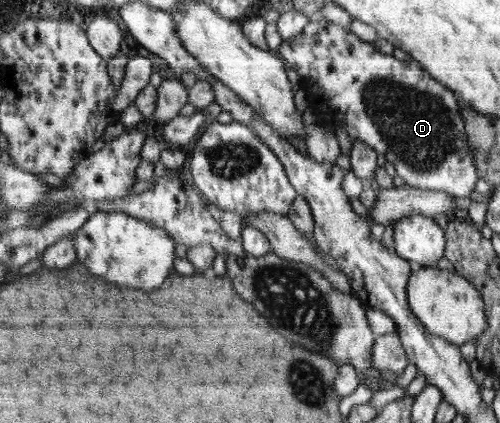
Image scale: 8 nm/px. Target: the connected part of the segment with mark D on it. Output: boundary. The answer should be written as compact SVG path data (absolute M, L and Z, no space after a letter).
M319 16L299 35L283 41L277 51L287 66L302 78L312 103L320 101L333 111L338 123L346 125L350 141L363 139L368 143L379 154L380 160L393 165L405 186L445 192L455 198L467 197L479 174L467 144L463 116L457 111L455 94L432 77L429 77L429 83L419 83L421 66L417 61L397 61L392 55L383 55L377 50L373 42L364 42L349 28Z

